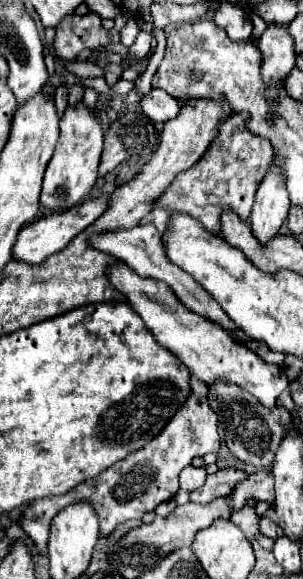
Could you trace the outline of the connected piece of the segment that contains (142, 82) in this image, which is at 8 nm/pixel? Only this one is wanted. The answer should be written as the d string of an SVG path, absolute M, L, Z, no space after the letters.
M155 29L153 35L157 40L156 51L154 51L154 55L152 55L152 59L150 59L150 63L148 63L148 67L146 67L146 71L136 79L136 89L138 89L142 95L146 95L146 93L152 89L152 87L150 87L150 81L152 81L152 77L154 77L154 73L156 73L156 69L158 69L162 57L164 57L166 49L164 30Z

